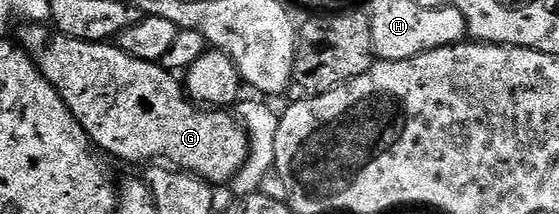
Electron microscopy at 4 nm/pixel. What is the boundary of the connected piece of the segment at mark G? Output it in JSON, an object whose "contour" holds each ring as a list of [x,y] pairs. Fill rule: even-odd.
{"contour":[[[24,22],[21,27],[18,45],[36,61],[42,76],[46,76],[58,96],[62,96],[66,108],[70,108],[78,124],[82,124],[88,134],[89,143],[105,155],[113,154],[124,162],[143,164],[153,160],[167,160],[173,167],[196,175],[209,184],[231,183],[246,164],[249,136],[237,115],[224,108],[201,108],[188,97],[181,79],[179,82],[176,79],[179,77],[173,71],[164,69],[159,62],[138,60],[116,44],[74,40],[65,34],[53,33],[48,42],[49,27],[44,24]]]}

